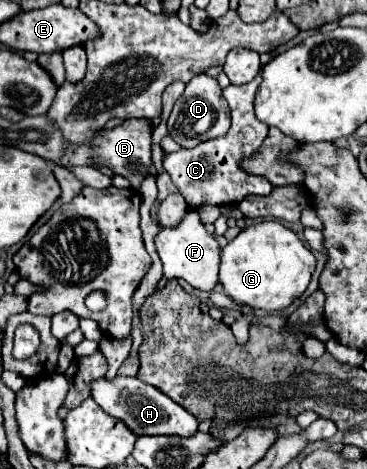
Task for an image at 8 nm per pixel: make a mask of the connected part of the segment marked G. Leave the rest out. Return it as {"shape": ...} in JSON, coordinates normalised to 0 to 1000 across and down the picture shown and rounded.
{"shape":[[[717,471],[668,484],[635,514],[602,531],[597,603],[613,629],[657,650],[717,663],[760,663],[787,655],[826,629],[858,574],[853,539],[820,510],[760,471]]]}

